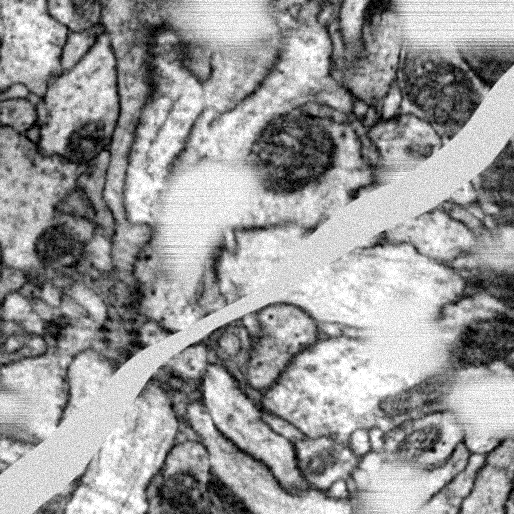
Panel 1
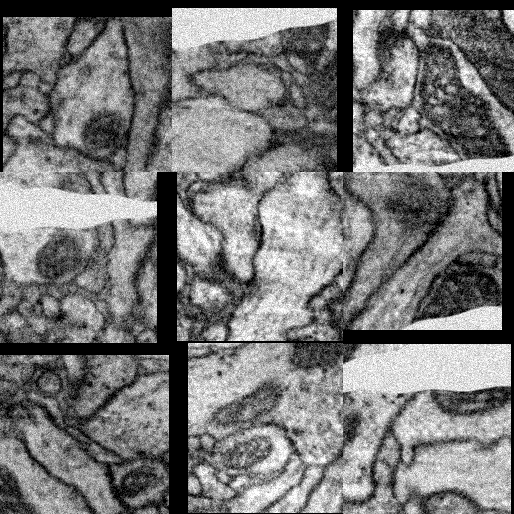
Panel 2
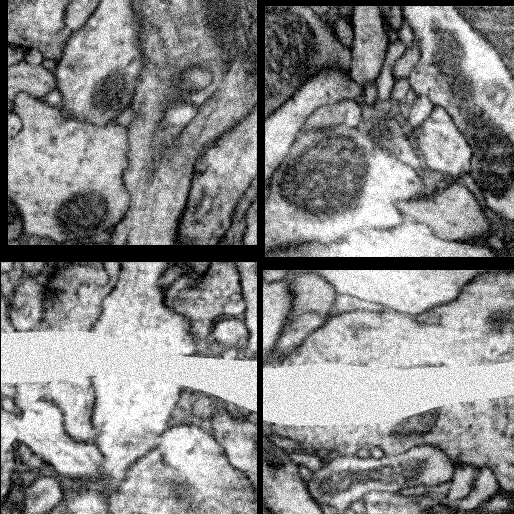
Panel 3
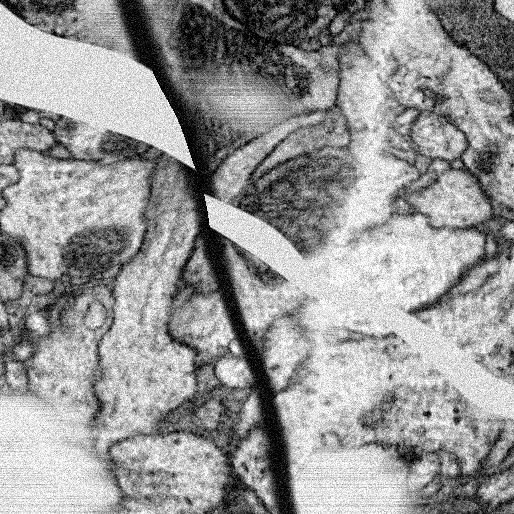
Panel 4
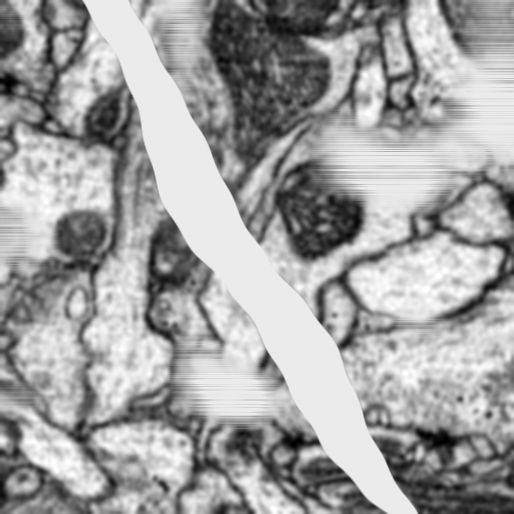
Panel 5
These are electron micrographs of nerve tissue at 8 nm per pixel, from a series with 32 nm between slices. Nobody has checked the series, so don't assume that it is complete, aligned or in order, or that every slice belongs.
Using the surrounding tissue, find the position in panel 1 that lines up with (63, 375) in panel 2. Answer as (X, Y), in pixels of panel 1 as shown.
(242, 336)

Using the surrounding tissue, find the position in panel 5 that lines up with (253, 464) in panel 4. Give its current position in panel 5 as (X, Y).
(224, 451)

